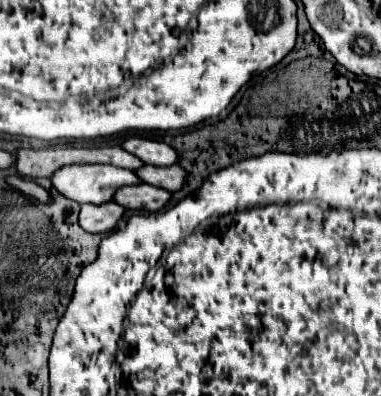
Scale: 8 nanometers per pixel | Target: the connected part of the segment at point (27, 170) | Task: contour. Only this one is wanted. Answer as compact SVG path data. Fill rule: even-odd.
M23 148L17 152L17 172L23 178L51 178L65 164L113 164L137 172L143 162L123 148Z

